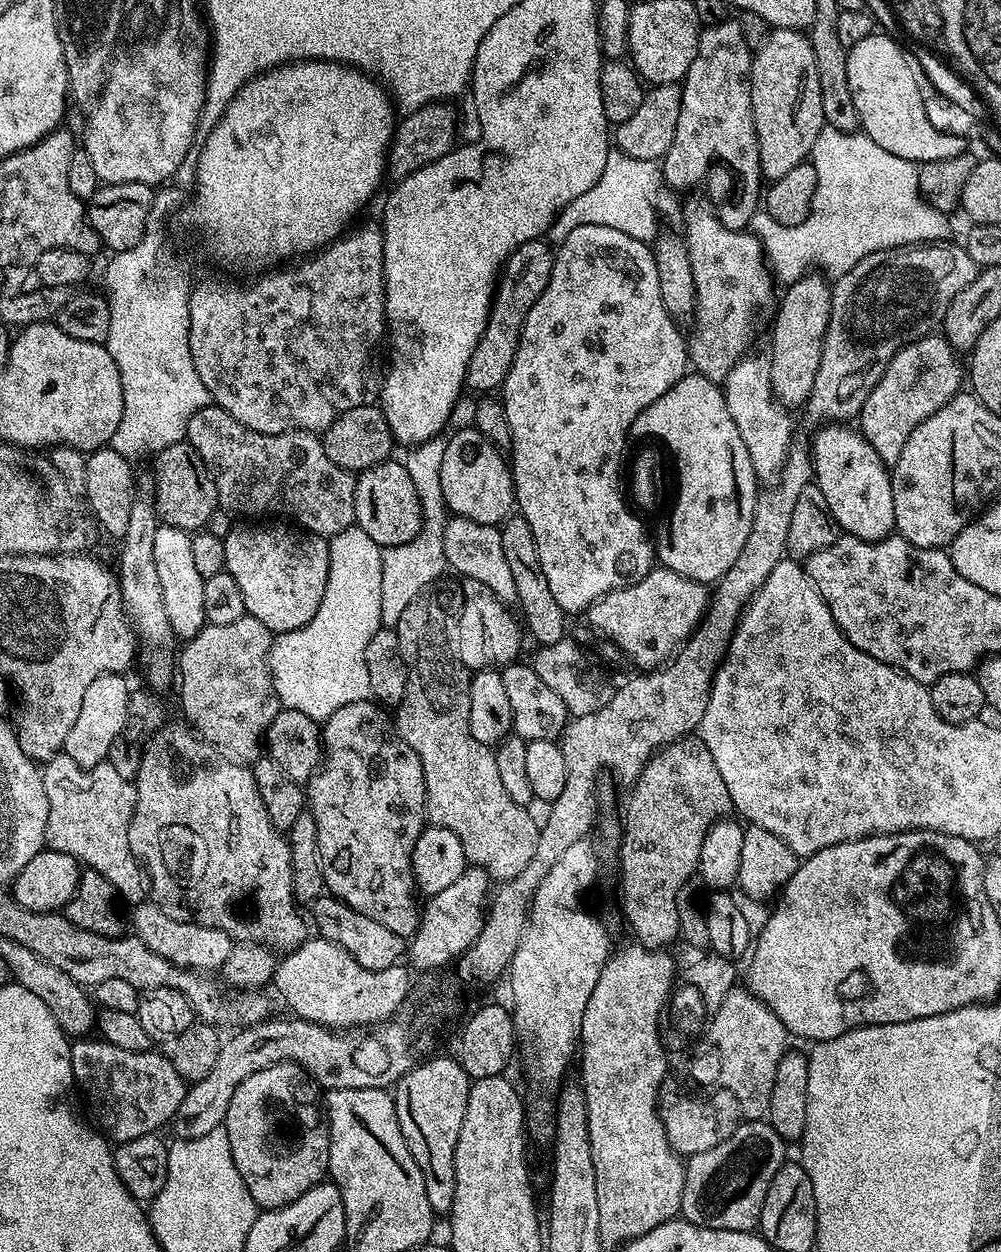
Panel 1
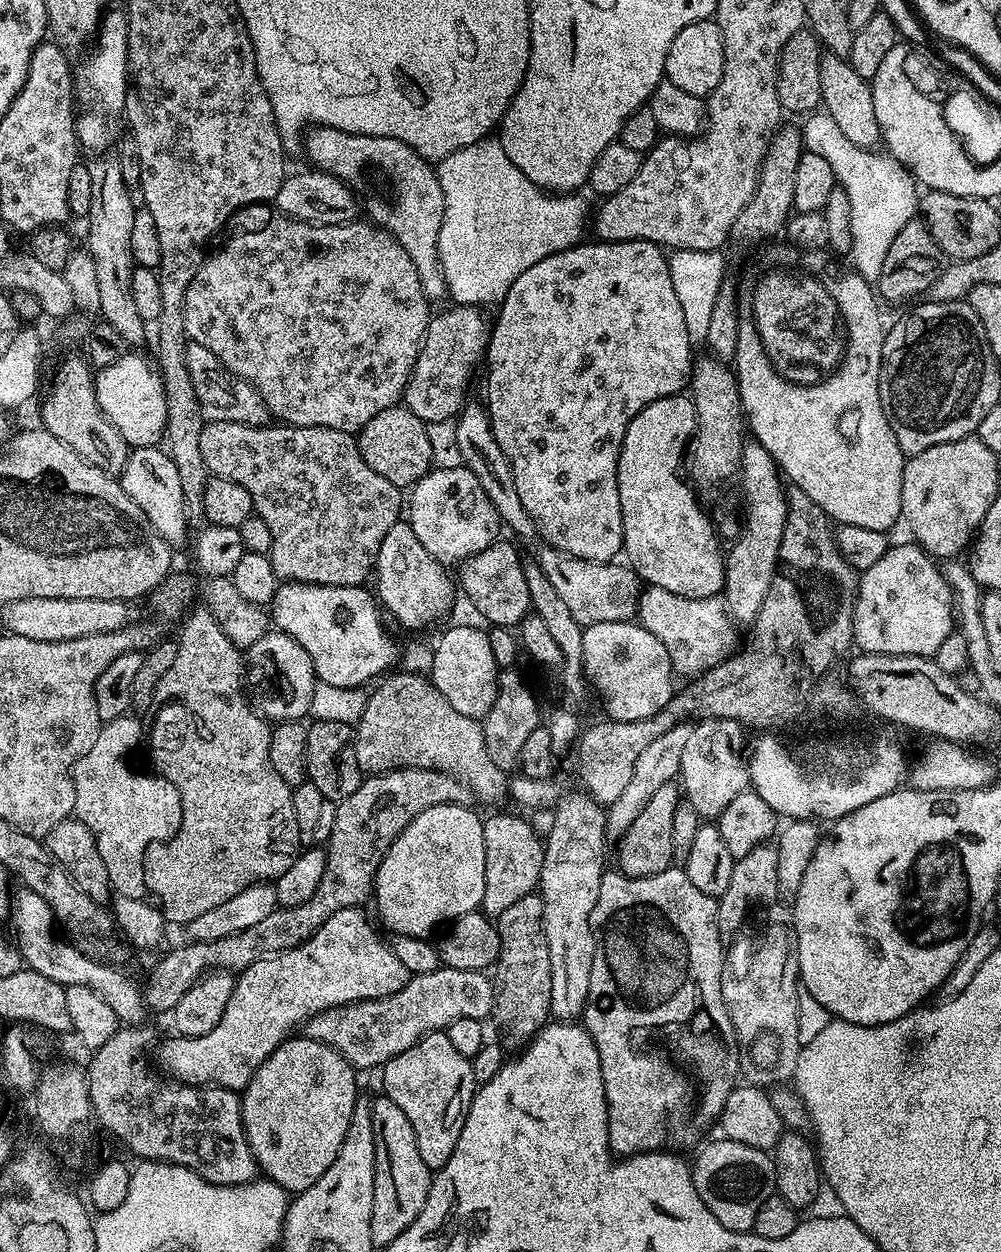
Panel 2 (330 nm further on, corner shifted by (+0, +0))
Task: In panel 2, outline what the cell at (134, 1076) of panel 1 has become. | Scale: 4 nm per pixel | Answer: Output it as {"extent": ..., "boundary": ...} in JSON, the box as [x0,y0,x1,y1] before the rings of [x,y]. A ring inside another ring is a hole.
{"extent":[164,908,410,1090],"boundary":[[[347,908],[346,910],[338,910],[338,914],[334,914],[330,918],[326,918],[326,922],[322,922],[322,926],[316,933],[306,942],[302,942],[298,946],[294,946],[290,950],[280,952],[277,956],[267,956],[262,962],[254,962],[254,966],[250,966],[246,971],[236,976],[236,985],[234,986],[234,994],[230,994],[230,1002],[226,1002],[226,1010],[222,1010],[222,1019],[218,1022],[218,1026],[214,1026],[214,1030],[210,1030],[210,1034],[202,1034],[201,1036],[181,1036],[173,1035],[173,1040],[168,1040],[164,1044],[164,1064],[168,1067],[167,1075],[175,1078],[182,1084],[195,1084],[197,1086],[211,1086],[213,1088],[230,1088],[233,1090],[243,1090],[250,1078],[254,1078],[254,1074],[258,1070],[258,1066],[262,1066],[262,1062],[271,1054],[276,1047],[284,1040],[289,1039],[293,1035],[292,1032],[296,1027],[307,1025],[313,1016],[319,1015],[327,1008],[342,1006],[343,1004],[357,1004],[360,1000],[377,1000],[378,998],[386,998],[390,994],[398,994],[406,986],[406,982],[410,978],[410,973],[406,970],[406,966],[402,966],[402,962],[398,962],[398,954],[395,947],[391,943],[388,944],[372,929],[372,924],[363,916],[360,908]]]}

